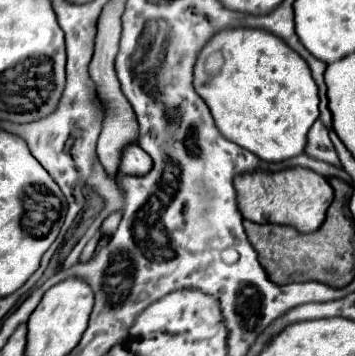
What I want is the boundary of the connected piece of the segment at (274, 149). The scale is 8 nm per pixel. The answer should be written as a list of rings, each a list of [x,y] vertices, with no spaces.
[[[227,27],[217,31],[197,55],[193,87],[211,109],[221,135],[265,161],[285,161],[303,153],[307,129],[319,117],[319,95],[309,65],[289,45],[285,45],[283,39],[263,29]]]

